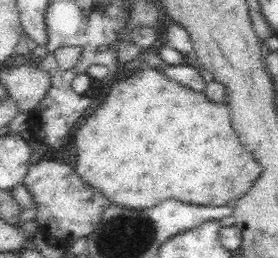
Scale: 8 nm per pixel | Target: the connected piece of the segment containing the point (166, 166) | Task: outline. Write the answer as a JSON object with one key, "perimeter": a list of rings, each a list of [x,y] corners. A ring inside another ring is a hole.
{"perimeter":[[[147,69],[147,71],[139,71],[135,75],[131,75],[129,79],[125,81],[119,81],[111,87],[109,94],[104,97],[105,101],[101,103],[99,108],[87,117],[85,123],[79,125],[79,128],[75,131],[73,142],[76,149],[76,163],[73,165],[75,172],[79,175],[79,178],[85,185],[89,185],[92,189],[99,194],[105,195],[111,205],[117,205],[119,207],[125,207],[132,210],[142,210],[145,208],[155,207],[159,205],[165,199],[175,199],[181,201],[183,204],[197,204],[197,205],[210,205],[220,206],[227,204],[231,199],[238,200],[241,195],[247,192],[247,189],[251,188],[251,185],[257,180],[257,177],[261,173],[261,164],[247,153],[239,141],[237,141],[237,135],[235,130],[231,128],[231,117],[229,114],[229,107],[226,107],[221,103],[210,103],[203,92],[193,91],[189,87],[178,85],[175,81],[166,79],[165,75],[162,75],[161,70]]]}

